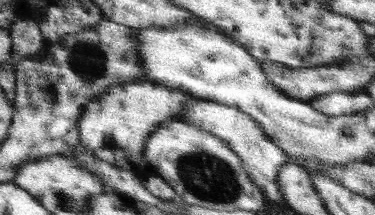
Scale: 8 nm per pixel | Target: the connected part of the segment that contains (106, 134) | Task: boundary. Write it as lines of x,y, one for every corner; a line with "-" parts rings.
152,81
112,86
104,95
84,105
77,127
81,144
99,160
121,170
131,171
144,164
144,145
160,123
180,120
184,109
198,99
198,96
189,92

